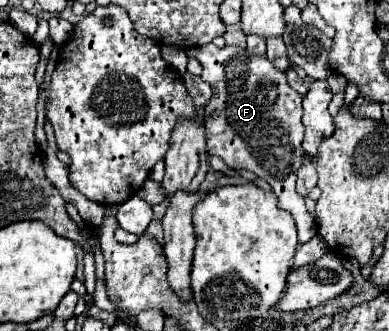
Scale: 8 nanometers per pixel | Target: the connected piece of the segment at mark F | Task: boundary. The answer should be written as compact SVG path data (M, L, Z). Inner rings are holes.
M213 43L187 53L199 59L203 65L201 79L213 89L213 97L205 105L207 153L221 157L229 169L247 169L265 179L279 197L279 207L293 215L299 243L307 243L317 233L317 227L305 207L305 197L295 191L295 171L301 165L301 141L305 131L301 123L301 95L289 87L285 73L279 73L265 55L249 55L241 47L217 49Z

